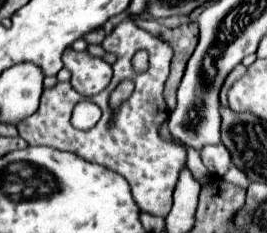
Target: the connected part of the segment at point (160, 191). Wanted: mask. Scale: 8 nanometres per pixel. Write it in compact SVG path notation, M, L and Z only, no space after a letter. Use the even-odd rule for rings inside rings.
M132 19L122 21L102 41L102 47L106 51L114 53L118 59L112 65L114 77L112 77L110 85L102 93L90 97L90 101L96 103L102 109L100 121L88 131L74 129L70 125L72 109L74 109L76 103L84 101L86 97L78 95L78 91L74 91L70 83L58 83L56 87L46 89L42 93L38 111L32 113L30 117L22 119L22 123L18 123L18 133L28 145L46 145L46 147L54 147L54 149L60 149L60 151L70 151L70 153L76 153L90 163L98 163L98 165L122 175L130 183L132 197L138 203L140 211L166 217L170 213L170 207L172 207L172 193L174 193L174 187L176 187L176 181L178 181L178 171L186 165L186 151L182 147L178 147L174 143L166 143L158 137L158 125L168 117L166 115L166 103L164 103L164 97L162 97L162 89L164 89L164 81L168 79L168 73L170 73L172 49L170 49L168 43L162 43L162 39L150 35L144 29L138 29L132 23ZM140 49L146 49L148 55L150 55L150 67L142 75L134 73L134 69L130 65L130 59ZM124 79L134 81L134 93L130 95L128 101L122 103L120 111L116 113L114 127L108 129L106 127L106 121L110 119L108 99L110 99L110 93Z

